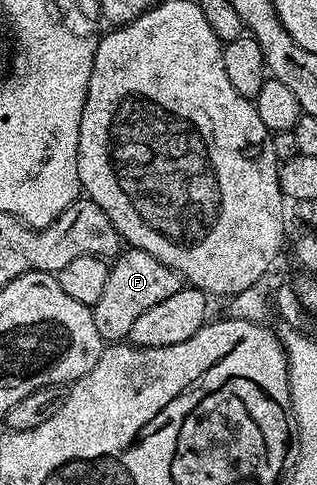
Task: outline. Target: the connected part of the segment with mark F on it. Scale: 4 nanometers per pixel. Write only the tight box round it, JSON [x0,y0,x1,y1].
[91,248,184,343]

